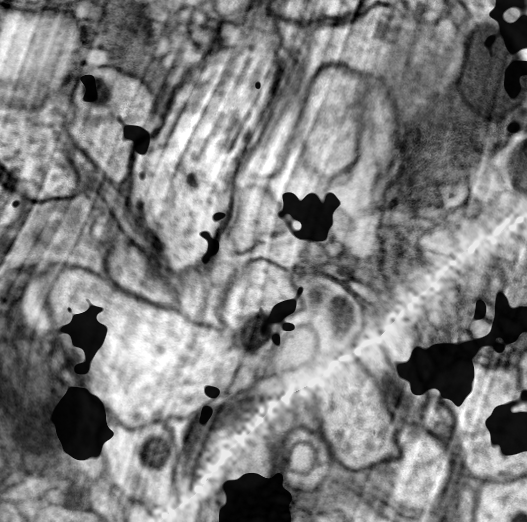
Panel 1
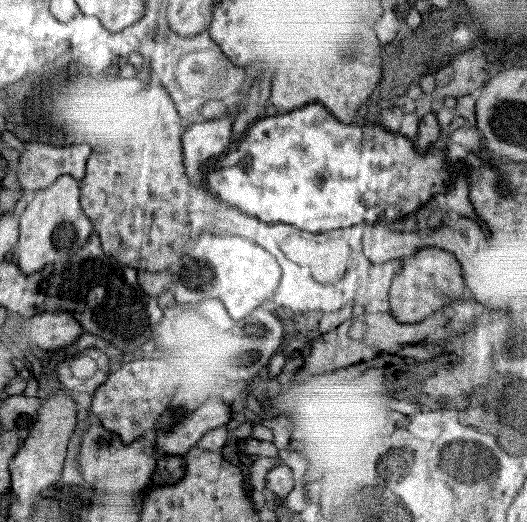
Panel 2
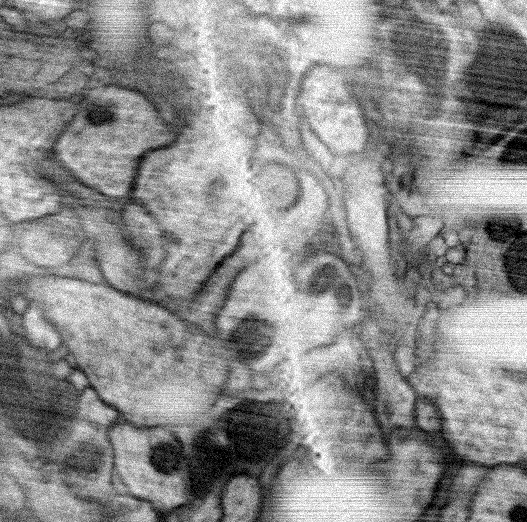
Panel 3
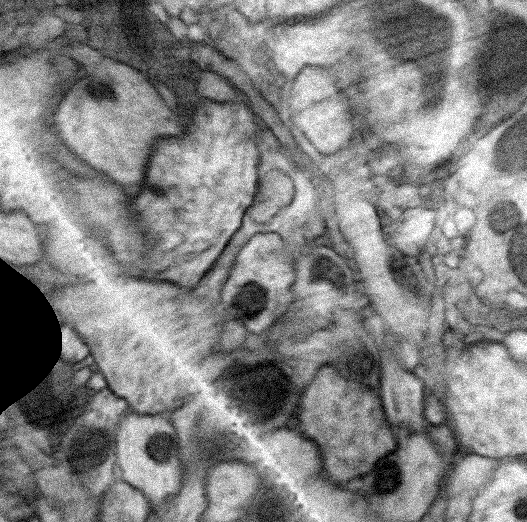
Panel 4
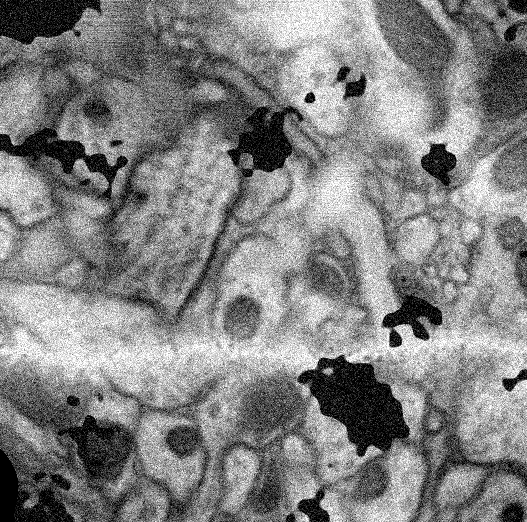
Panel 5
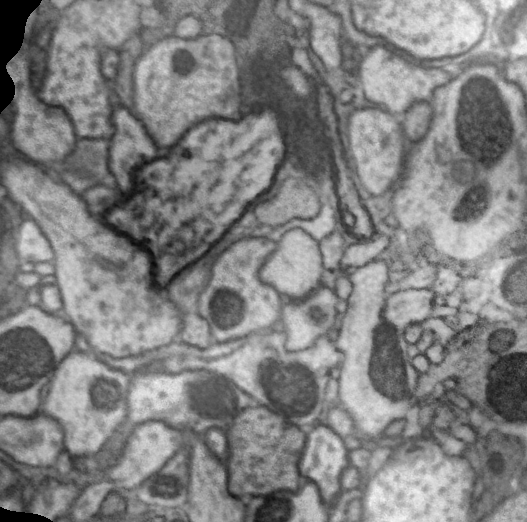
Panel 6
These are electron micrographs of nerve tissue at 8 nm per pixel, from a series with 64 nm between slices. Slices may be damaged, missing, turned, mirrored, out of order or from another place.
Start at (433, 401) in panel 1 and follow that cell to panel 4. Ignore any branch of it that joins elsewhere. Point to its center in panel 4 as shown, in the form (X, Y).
(436, 413)

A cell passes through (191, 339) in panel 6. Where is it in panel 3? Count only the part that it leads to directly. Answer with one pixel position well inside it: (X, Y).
(240, 379)

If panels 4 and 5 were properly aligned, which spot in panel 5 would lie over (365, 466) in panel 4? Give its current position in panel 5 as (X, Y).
(352, 469)

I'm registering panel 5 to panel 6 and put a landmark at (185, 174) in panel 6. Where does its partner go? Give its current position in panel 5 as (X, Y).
(150, 214)

